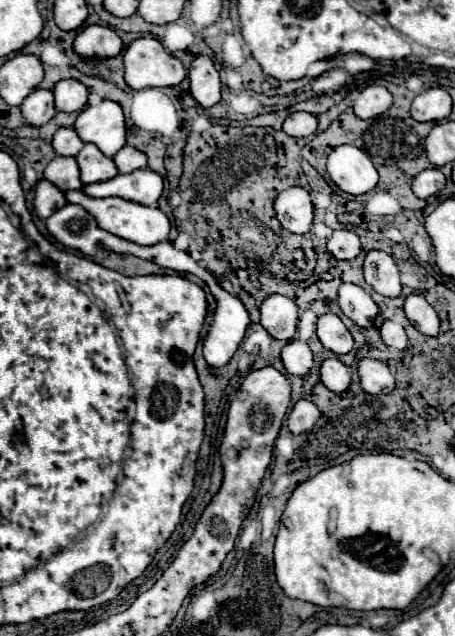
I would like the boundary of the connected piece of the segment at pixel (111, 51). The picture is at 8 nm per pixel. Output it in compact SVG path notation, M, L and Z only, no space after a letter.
M89 25L73 41L73 51L85 61L93 63L93 57L117 57L121 53L121 39L111 27Z

